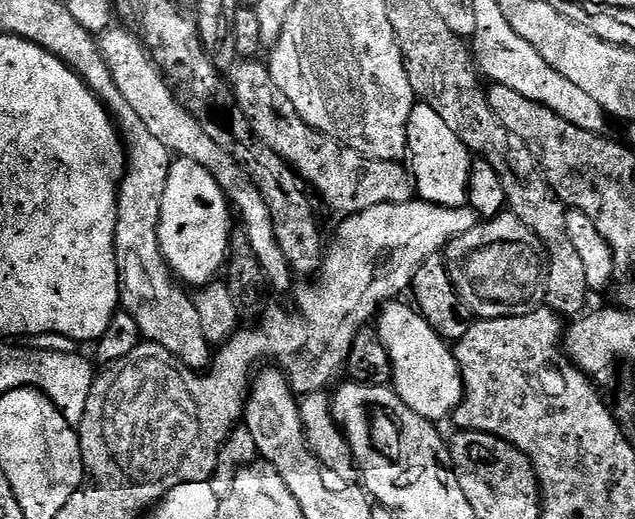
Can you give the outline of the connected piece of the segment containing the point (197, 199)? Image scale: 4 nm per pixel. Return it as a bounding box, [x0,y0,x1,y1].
[158,157,232,288]

